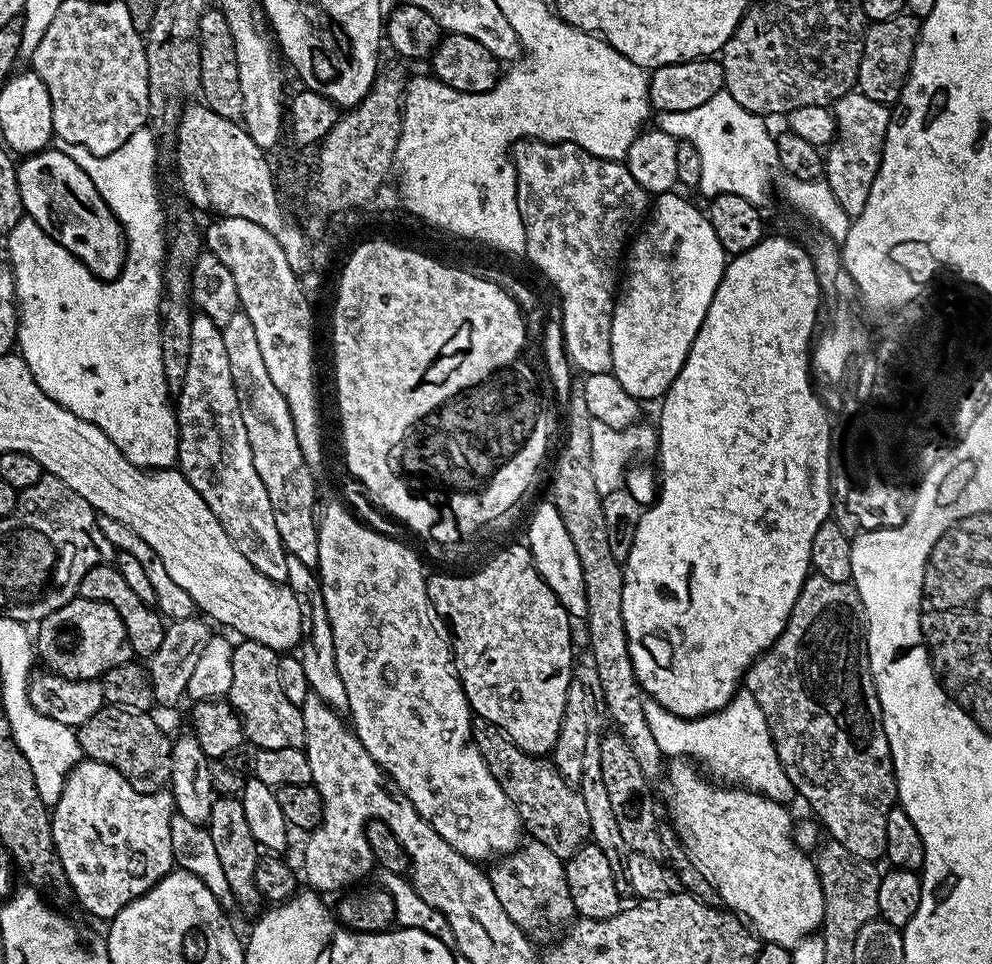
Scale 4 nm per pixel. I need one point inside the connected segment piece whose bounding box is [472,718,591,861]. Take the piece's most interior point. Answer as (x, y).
(552, 811)

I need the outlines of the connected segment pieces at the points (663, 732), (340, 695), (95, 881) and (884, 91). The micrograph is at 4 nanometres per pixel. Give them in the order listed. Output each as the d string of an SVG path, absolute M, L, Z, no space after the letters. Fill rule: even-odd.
M737 694L732 697L731 706L719 713L720 721L716 724L715 715L699 718L685 718L675 716L666 711L658 701L651 698L645 699L646 723L650 726L650 734L654 734L654 742L668 758L687 758L701 765L708 764L707 771L713 777L721 776L721 781L735 782L750 792L760 792L766 798L776 800L787 805L788 800L796 800L798 793L790 778L786 778L786 770L782 770L782 762L772 745L772 735L768 729L766 718L757 715L756 719L756 744L744 744L748 740L748 732L740 728L740 720L748 716L747 708L750 700L747 695ZM716 728L720 732L716 732ZM712 772L713 773L712 773ZM716 775L716 776L715 776Z
M288 556L289 588L296 595L296 601L302 606L302 620L306 627L302 632L302 639L298 645L298 655L305 671L309 689L321 698L331 709L339 714L349 708L349 698L342 678L338 675L336 659L334 658L334 634L330 626L330 618L326 614L326 602L322 598L319 575L313 569L306 567L298 558Z
M84 758L68 773L62 794L50 815L54 846L58 858L62 858L72 895L90 915L103 922L111 921L125 906L146 894L163 876L173 871L171 820L174 807L172 793L168 790L139 792L114 770L114 766Z
M901 14L885 20L873 20L865 27L856 88L866 94L866 98L874 98L874 102L889 106L899 100L904 79L908 77L912 65L916 40L920 37L920 25L921 21L917 17Z

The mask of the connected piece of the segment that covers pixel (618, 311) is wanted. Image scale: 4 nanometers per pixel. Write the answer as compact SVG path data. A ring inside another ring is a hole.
M664 192L651 201L650 211L627 249L626 267L612 310L611 373L622 382L626 394L641 402L659 401L682 370L690 346L706 318L706 310L710 310L714 290L718 290L718 282L722 282L726 263L724 247L718 242L718 234L714 234L707 215L677 192Z

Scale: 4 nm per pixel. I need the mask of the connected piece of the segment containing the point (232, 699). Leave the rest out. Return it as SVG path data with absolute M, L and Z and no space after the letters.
M241 639L233 647L232 665L234 679L226 697L232 709L244 722L247 743L256 748L304 748L303 714L301 709L278 686L278 662L280 656L270 646L262 646L253 640Z

